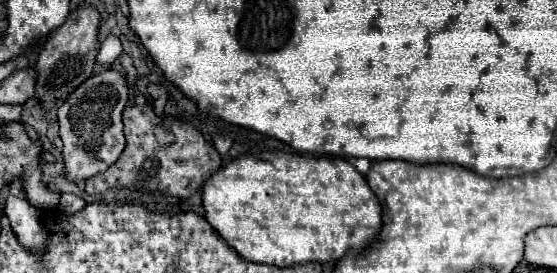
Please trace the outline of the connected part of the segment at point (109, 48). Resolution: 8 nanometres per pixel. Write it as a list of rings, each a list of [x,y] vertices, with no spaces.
[[[109,33],[107,37],[105,37],[105,41],[101,43],[101,49],[99,49],[99,63],[113,63],[117,57],[119,57],[119,53],[123,51],[123,47],[121,47],[121,39],[117,37],[117,35],[113,35],[113,33]]]

